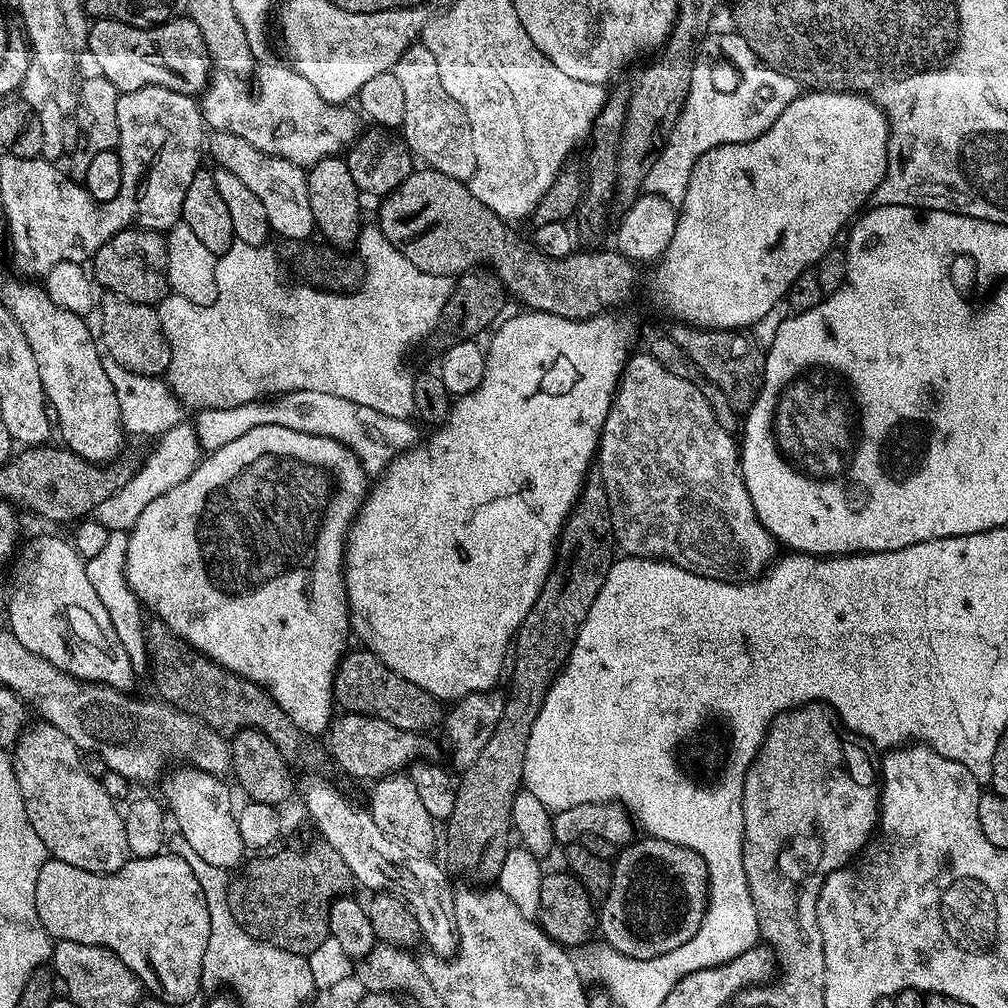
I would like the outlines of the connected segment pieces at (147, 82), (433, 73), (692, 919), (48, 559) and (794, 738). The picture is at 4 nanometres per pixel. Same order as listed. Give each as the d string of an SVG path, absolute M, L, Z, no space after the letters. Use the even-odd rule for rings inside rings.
M185 14L174 20L167 20L165 24L156 24L153 28L139 28L130 26L126 22L100 18L89 27L87 51L92 51L96 59L99 75L104 76L118 91L142 90L146 86L162 86L166 90L178 90L178 94L196 96L208 87L210 77L214 72L212 59L208 56L206 42L202 38L202 30L193 22L191 16Z
M422 42L414 43L401 54L391 71L404 91L406 118L402 125L402 139L413 157L417 161L424 160L420 162L450 178L471 181L476 173L474 134L470 134L470 122L462 106L446 94L442 78L438 78L438 61L434 54L430 54Z
M643 839L619 849L612 864L610 890L598 908L603 943L635 960L658 958L690 942L708 909L708 871L702 858L674 842ZM628 904L636 915L640 948L628 948Z
M44 536L28 548L32 561L16 576L16 589L8 592L7 627L38 658L46 658L66 675L91 684L131 689L137 665L115 633L110 614L87 577L87 566L72 542Z
M819 702L806 704L803 708L793 708L791 712L782 712L772 719L772 725L768 727L762 746L758 750L754 762L749 766L748 772L744 775L744 793L742 794L744 869L746 870L746 882L750 890L752 904L780 904L780 908L812 908L812 900L818 902L818 894L831 872L853 863L864 851L865 844L873 839L880 822L880 794L882 788L878 783L877 765L874 760L872 764L871 758L868 757L869 749L867 747L864 747L865 749L859 748L859 746L864 747L857 743L855 739L845 735L832 709Z

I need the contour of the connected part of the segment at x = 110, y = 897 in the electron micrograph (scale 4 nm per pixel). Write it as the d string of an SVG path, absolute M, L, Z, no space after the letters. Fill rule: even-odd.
M159 854L129 859L119 872L87 872L61 860L48 859L38 874L36 909L42 926L53 941L96 944L109 948L140 979L149 993L158 994L165 1005L188 1004L200 992L204 959L210 942L210 910L194 878L194 870L180 856Z

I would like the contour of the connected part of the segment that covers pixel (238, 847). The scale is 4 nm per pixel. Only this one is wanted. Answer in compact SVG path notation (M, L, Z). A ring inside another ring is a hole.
M180 766L177 769L172 777L167 777L168 785L164 788L168 795L166 804L170 809L171 819L172 816L176 819L175 831L184 836L192 849L205 862L210 862L210 866L225 870L236 867L239 869L245 863L246 849L239 833L237 809L232 809L231 790L224 786L225 781L221 777L209 772L202 772L191 766Z

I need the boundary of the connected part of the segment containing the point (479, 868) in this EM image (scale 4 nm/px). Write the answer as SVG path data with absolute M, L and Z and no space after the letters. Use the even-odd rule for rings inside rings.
M592 474L580 487L580 496L574 502L564 528L560 531L560 538L556 541L556 559L553 560L552 568L548 571L546 582L534 606L530 606L530 614L526 614L522 626L516 632L514 659L510 664L512 689L509 690L508 697L503 697L502 718L498 726L494 726L494 734L490 734L490 742L482 746L482 754L478 754L472 765L459 773L460 782L458 778L458 783L455 785L454 812L446 821L448 856L458 871L465 872L468 876L477 876L480 879L477 881L495 881L502 870L502 862L510 847L508 835L511 837L514 832L512 826L514 798L522 791L524 783L526 742L530 742L530 730L538 718L538 710L542 710L544 693L552 687L556 673L568 663L568 655L572 653L578 630L584 624L586 614L590 614L590 606L594 606L594 598L598 598L598 590L602 590L602 582L606 582L606 574L610 570L613 559L614 541L610 502L606 498L606 486L602 478L599 474Z

